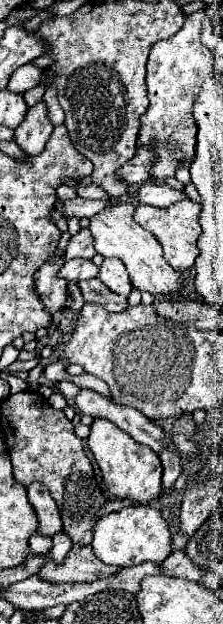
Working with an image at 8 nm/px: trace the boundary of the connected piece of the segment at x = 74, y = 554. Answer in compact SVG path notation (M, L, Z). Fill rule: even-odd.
M72 546L62 566L54 566L54 562L48 562L38 574L48 582L62 584L62 582L94 582L106 576L114 576L118 572L120 572L118 566L104 564L100 558L96 558L90 546Z

